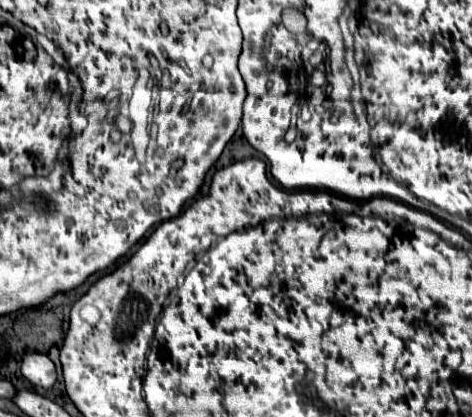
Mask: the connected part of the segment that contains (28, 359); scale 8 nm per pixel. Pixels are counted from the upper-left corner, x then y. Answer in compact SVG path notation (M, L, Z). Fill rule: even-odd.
M31 351L31 353L27 353L23 357L21 373L33 385L39 385L43 389L53 387L55 381L57 381L57 373L55 373L53 361L47 355L41 355L41 353L35 353L35 351Z

